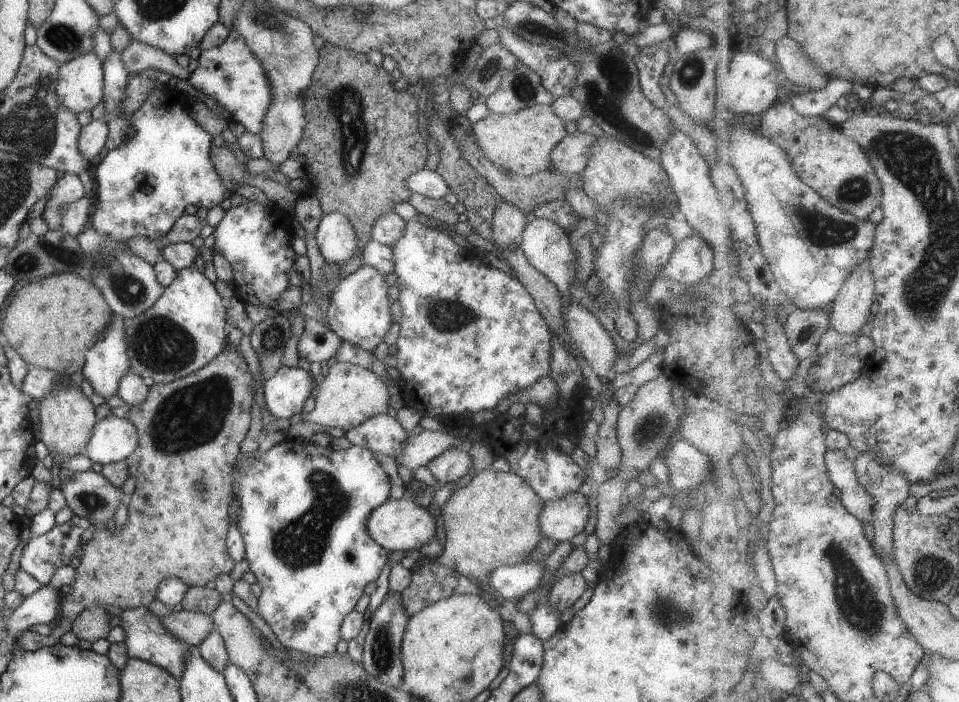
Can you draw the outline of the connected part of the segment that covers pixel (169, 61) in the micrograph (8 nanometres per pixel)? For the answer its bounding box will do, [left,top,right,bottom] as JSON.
[120,40,191,80]

